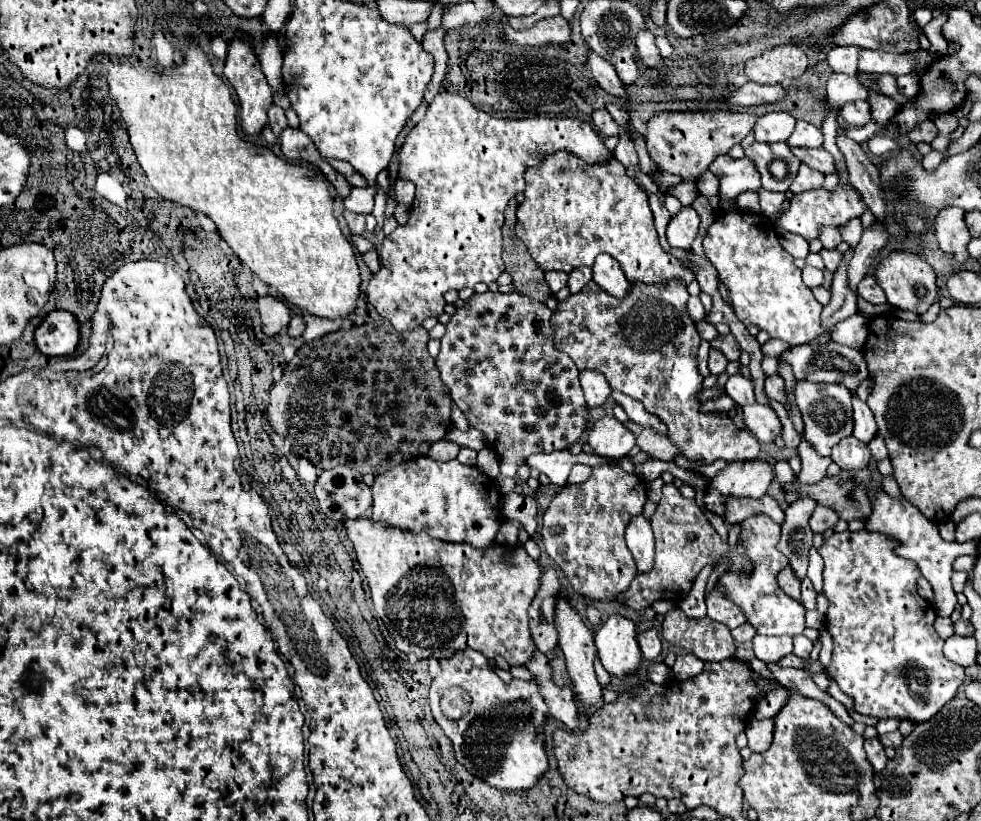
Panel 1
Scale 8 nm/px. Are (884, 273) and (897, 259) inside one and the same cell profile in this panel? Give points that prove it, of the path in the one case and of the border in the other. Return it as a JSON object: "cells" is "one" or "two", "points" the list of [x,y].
{"cells":"one","points":[[894,270]]}

